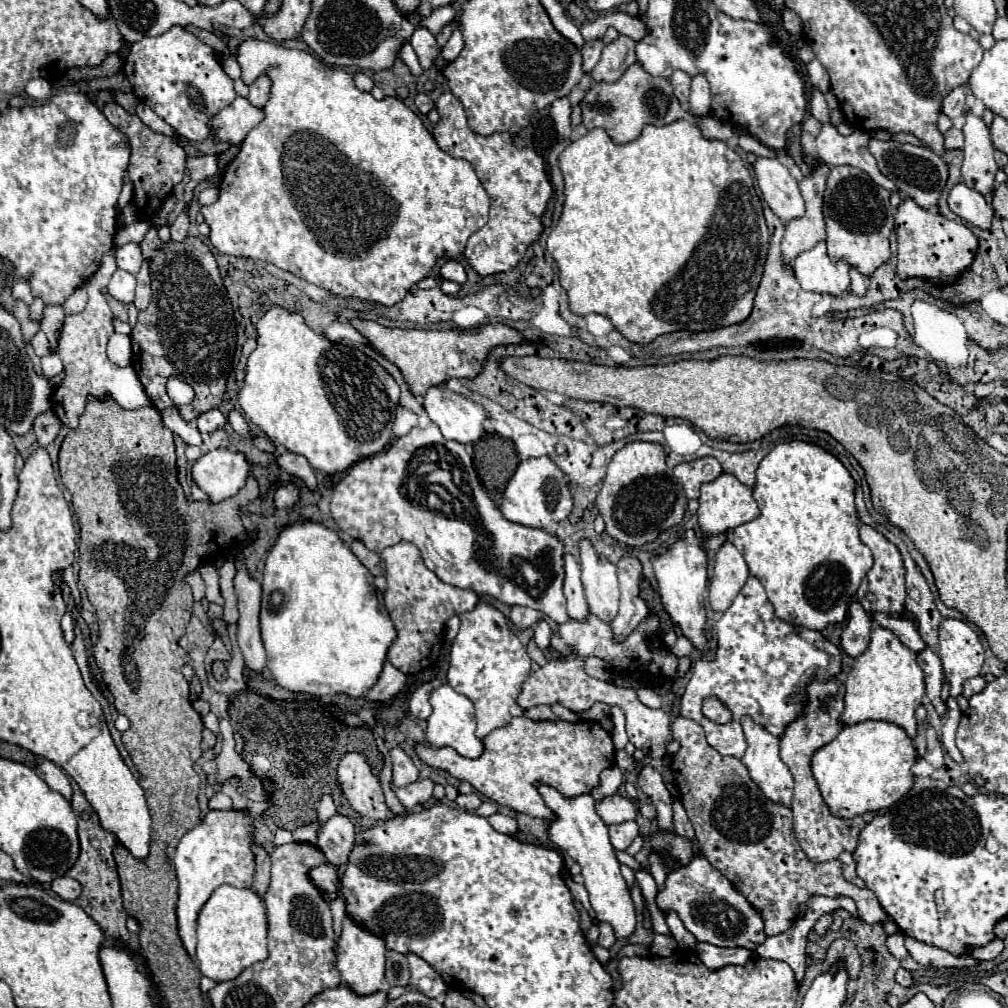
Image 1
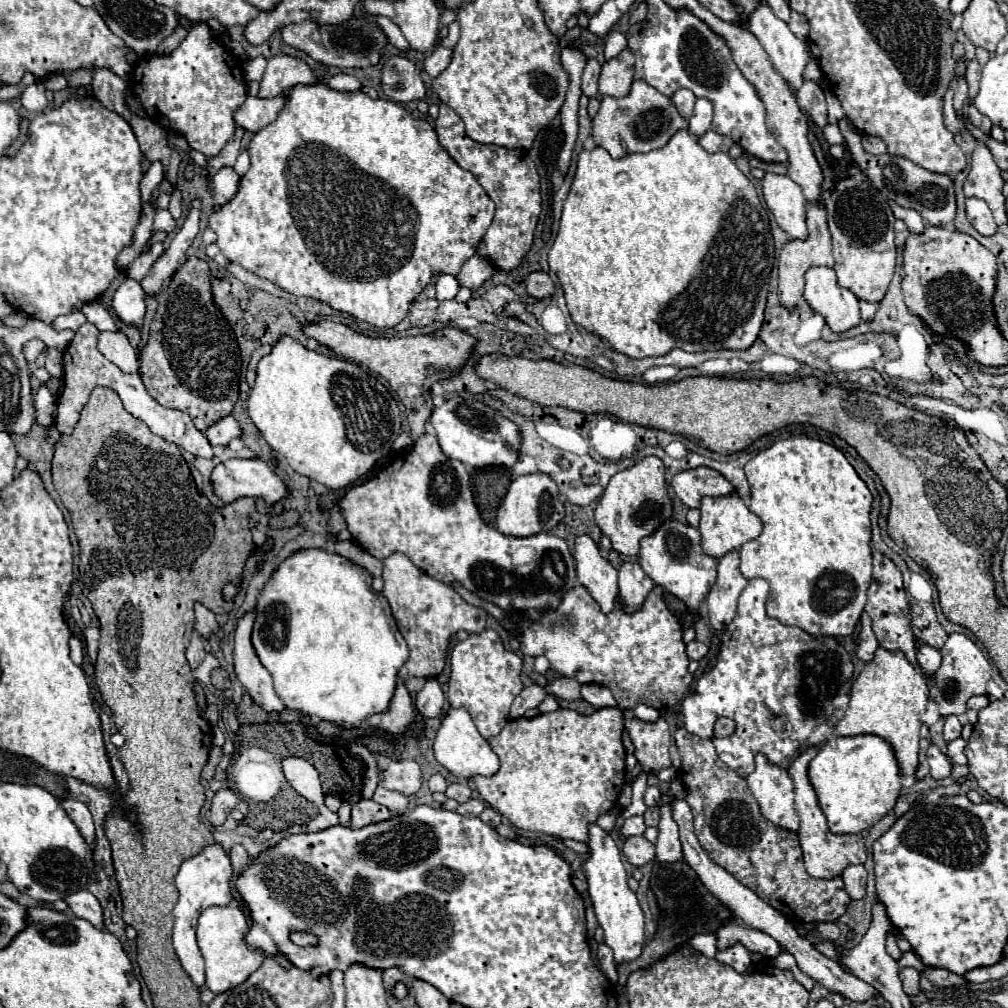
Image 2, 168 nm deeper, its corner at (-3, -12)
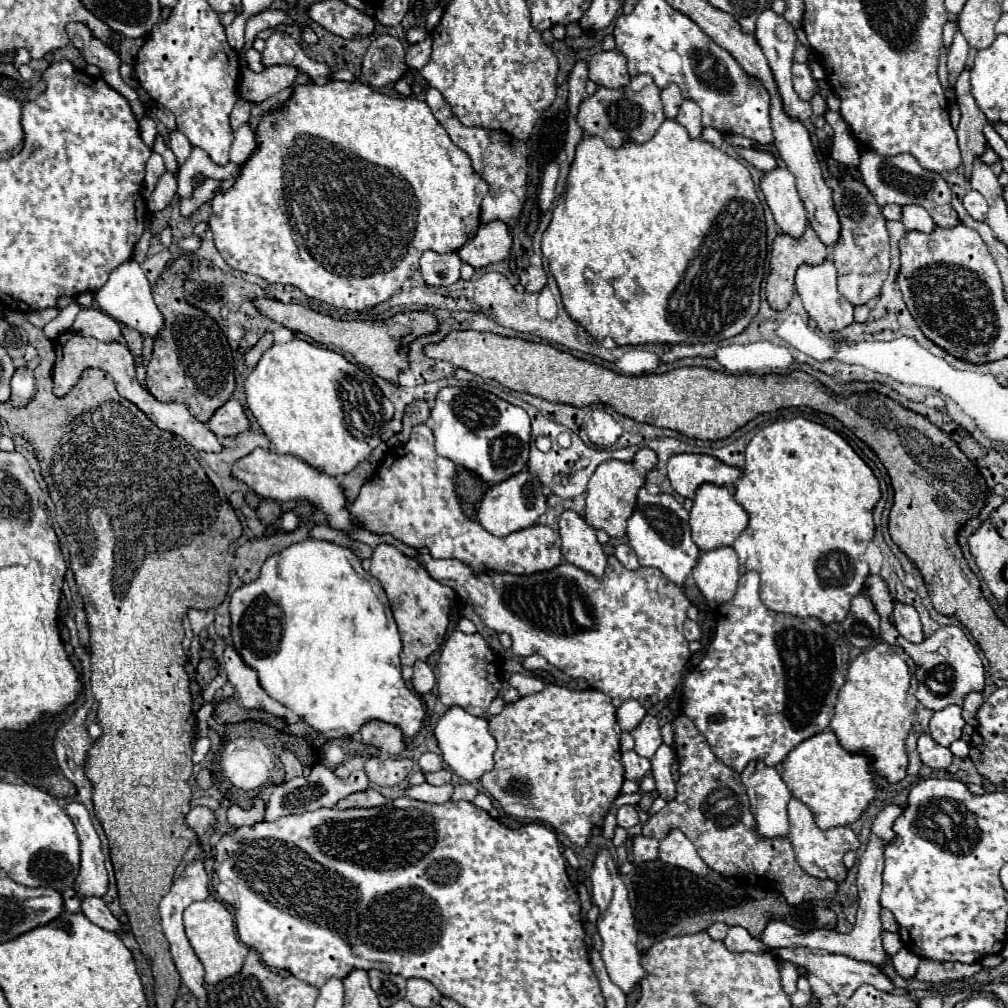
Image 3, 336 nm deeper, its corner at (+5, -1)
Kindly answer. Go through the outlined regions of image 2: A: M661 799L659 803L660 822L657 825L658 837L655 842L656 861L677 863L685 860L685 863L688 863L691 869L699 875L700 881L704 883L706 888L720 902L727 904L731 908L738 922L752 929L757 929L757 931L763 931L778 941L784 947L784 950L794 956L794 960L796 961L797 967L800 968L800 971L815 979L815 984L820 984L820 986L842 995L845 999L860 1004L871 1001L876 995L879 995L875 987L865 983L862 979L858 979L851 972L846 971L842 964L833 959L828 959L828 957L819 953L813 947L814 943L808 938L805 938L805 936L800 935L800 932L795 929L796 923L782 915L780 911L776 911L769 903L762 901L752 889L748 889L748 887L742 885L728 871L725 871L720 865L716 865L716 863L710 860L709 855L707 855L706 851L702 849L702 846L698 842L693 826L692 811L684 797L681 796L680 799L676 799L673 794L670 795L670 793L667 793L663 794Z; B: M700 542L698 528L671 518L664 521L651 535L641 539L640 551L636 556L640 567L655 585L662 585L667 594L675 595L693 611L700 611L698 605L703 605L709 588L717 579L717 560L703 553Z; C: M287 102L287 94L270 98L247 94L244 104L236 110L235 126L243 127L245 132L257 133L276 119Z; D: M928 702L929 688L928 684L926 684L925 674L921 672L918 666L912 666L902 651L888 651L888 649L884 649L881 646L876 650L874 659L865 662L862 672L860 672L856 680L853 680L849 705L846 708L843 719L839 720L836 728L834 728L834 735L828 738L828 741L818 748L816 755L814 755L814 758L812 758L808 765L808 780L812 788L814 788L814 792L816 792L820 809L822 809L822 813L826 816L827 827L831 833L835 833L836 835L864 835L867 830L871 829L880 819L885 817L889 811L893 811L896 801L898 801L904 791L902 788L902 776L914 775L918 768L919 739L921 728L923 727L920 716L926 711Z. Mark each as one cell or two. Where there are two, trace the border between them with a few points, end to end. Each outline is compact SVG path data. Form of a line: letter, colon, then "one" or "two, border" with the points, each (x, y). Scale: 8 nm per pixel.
A: two, border (670, 795), (668, 806), (671, 818), (678, 828), (684, 859)
B: one
C: one
D: two, border (834, 735), (875, 734), (880, 736), (891, 747), (897, 760), (899, 772), (902, 775)

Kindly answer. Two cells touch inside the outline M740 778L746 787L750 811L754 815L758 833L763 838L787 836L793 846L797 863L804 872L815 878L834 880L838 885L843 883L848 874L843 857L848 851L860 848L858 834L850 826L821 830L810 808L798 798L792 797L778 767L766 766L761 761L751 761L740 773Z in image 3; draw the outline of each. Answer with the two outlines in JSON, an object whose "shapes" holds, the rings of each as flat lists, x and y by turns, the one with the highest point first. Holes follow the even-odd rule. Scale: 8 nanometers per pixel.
{"shapes":[[[751,761,740,773,742,784,746,787,750,803,750,811,754,815,756,829,763,838,774,838,775,836,787,836,790,830,787,805,792,794,784,782,780,768,766,766,761,761]],[[793,797,789,800,787,810,790,821,790,830,787,837,793,846,798,865,809,876,831,879,837,882,838,885,843,883,848,874,843,864,843,857,848,851,856,851,860,848,858,834,850,826,836,826,835,828,828,828,828,830,821,830,816,824,810,808,798,798]]]}

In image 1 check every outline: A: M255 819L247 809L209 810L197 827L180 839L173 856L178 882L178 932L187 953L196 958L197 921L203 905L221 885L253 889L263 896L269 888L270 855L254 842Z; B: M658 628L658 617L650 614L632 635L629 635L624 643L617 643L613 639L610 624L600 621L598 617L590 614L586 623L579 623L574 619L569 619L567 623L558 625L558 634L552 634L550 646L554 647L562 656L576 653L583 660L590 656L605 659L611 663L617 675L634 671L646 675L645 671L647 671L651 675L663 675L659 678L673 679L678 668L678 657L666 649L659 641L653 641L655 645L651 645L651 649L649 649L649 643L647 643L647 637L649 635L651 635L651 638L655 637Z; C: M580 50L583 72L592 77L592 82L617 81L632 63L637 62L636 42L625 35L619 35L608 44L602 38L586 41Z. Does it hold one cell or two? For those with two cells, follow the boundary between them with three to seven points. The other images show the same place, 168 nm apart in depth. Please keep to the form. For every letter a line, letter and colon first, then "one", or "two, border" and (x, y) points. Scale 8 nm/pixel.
A: two, border (254, 842), (251, 847), (255, 859), (255, 869), (252, 877), (253, 888)
B: one
C: two, border (606, 44), (603, 47), (600, 58), (589, 73)

